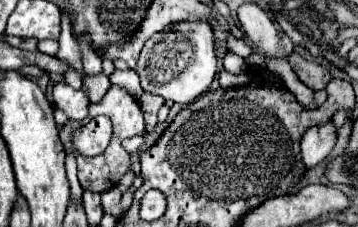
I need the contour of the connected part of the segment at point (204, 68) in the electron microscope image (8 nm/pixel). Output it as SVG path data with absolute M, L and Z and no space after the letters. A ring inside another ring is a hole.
M178 22L148 38L138 60L142 90L184 106L208 92L212 80L216 78L216 54L212 36L212 28L206 22Z

